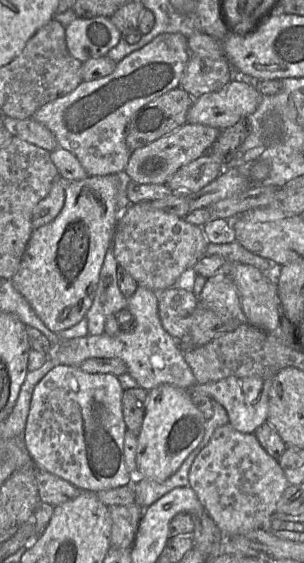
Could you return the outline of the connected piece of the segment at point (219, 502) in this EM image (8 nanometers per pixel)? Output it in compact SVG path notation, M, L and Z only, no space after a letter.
M229 423L215 430L210 442L197 455L189 471L189 487L194 490L206 513L225 538L262 529L265 522L277 512L277 504L288 485L278 461L265 451L254 433L241 433Z

